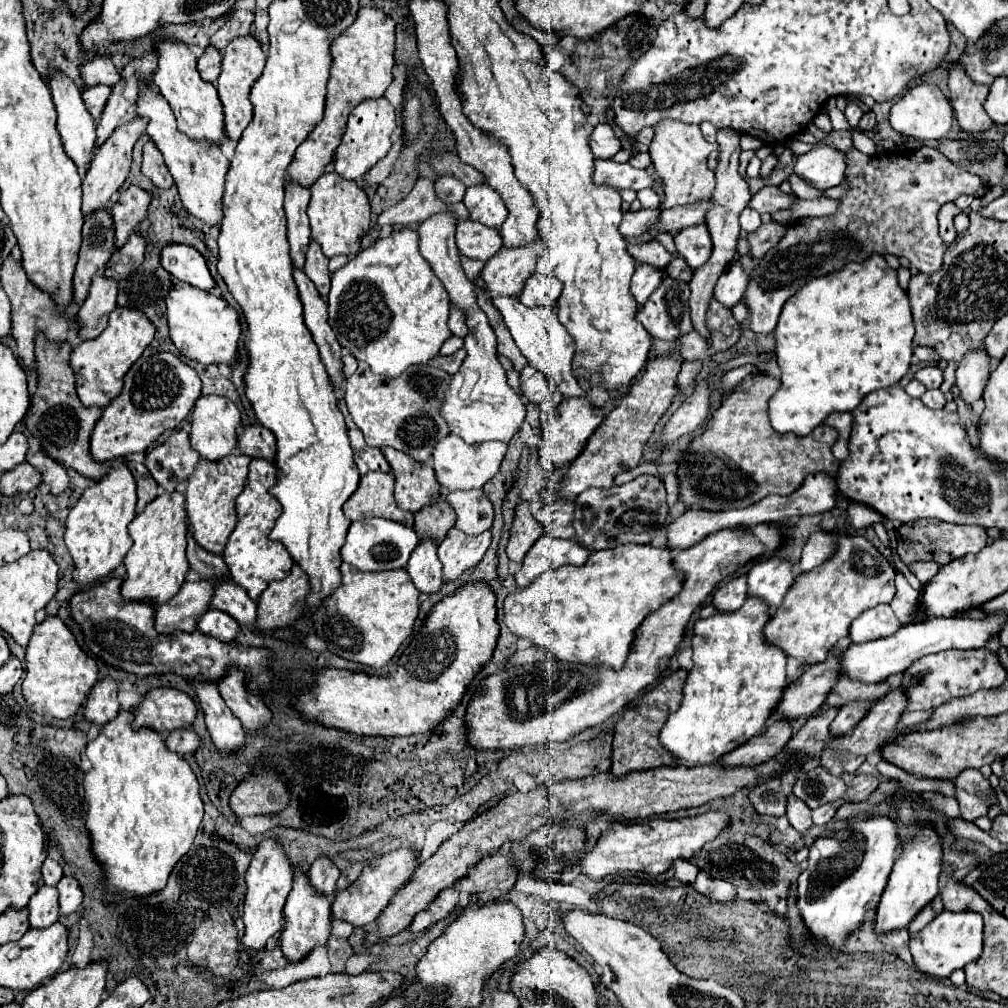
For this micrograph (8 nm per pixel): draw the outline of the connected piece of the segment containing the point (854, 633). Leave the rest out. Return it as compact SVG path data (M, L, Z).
M878 604L874 608L868 608L854 620L854 624L850 626L850 638L852 642L870 642L894 634L900 626L902 624L898 622L890 606Z

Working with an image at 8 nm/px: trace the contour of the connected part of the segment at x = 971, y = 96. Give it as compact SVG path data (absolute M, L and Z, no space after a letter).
M952 62L948 70L948 90L952 108L962 130L982 132L992 126L992 120L990 116L986 116L986 110L982 106L988 96L988 86L974 84L966 76L966 72L962 72L962 64L958 62Z

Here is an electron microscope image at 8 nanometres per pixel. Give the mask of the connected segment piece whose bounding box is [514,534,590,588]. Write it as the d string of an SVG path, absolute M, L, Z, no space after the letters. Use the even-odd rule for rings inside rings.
M542 534L534 542L530 552L524 556L522 568L514 574L516 586L526 588L546 570L556 570L564 564L582 566L586 564L588 556L590 556L590 550L586 550L582 544L576 544L574 540L560 540L560 538Z

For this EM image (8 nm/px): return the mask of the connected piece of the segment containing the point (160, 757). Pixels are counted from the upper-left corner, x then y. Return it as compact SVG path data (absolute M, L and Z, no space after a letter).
M132 710L120 712L106 724L100 730L100 736L94 742L88 742L86 756L92 762L92 768L84 776L88 812L86 830L90 830L92 852L104 872L102 902L118 904L118 900L124 898L142 898L160 892L176 862L190 850L204 816L204 804L198 792L200 786L192 768L184 758L166 748L164 738L158 732L150 728L132 730Z

